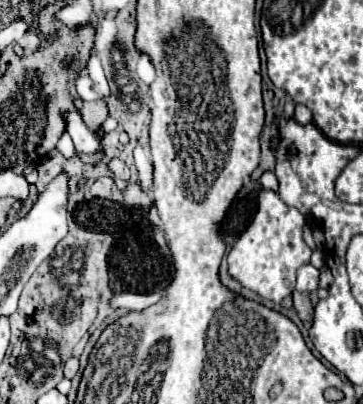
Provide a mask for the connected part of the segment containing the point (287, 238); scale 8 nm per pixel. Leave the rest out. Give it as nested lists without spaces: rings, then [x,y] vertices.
[[[259,189],[257,209],[247,229],[227,249],[229,275],[245,289],[251,289],[273,303],[281,303],[295,289],[295,271],[311,259],[311,249],[303,241],[305,223],[303,213],[287,207],[275,191]]]

